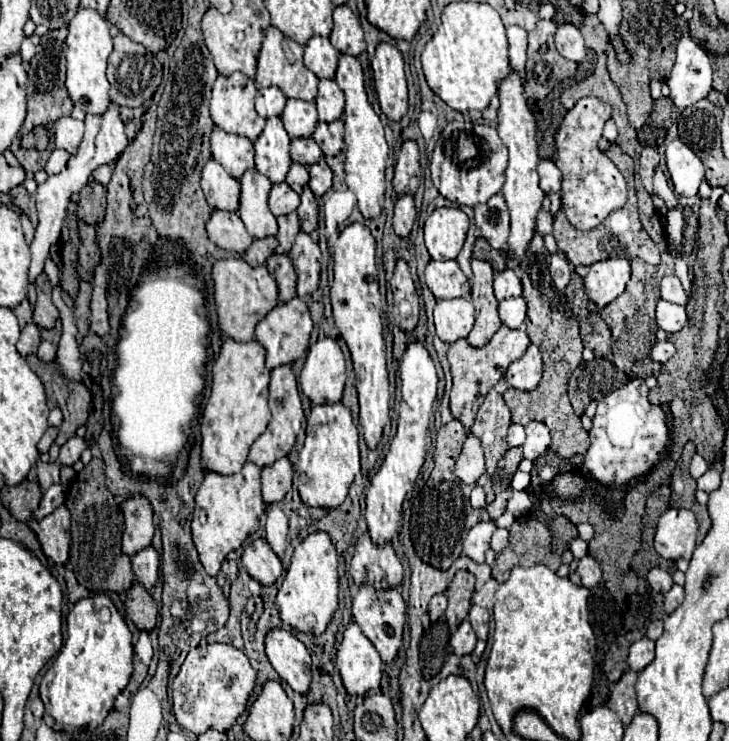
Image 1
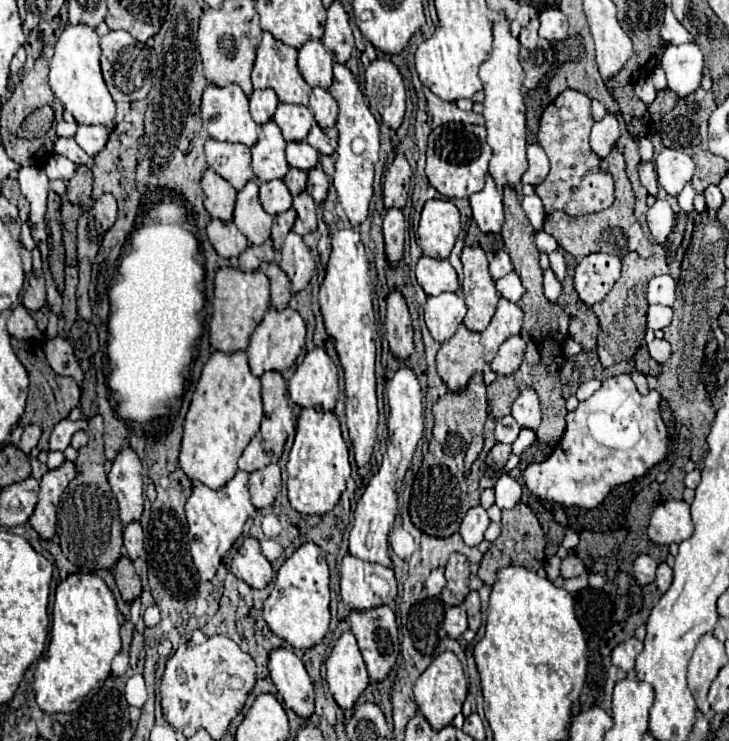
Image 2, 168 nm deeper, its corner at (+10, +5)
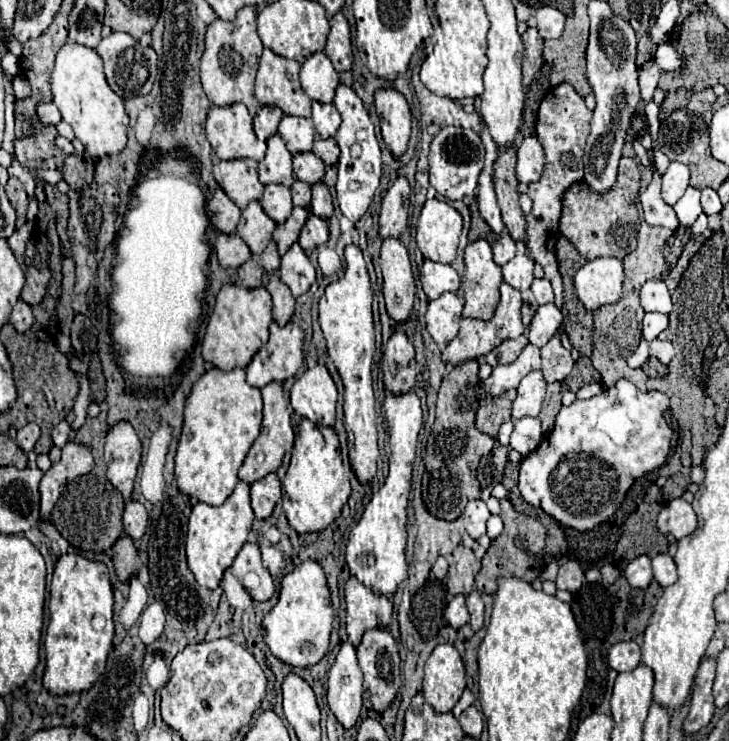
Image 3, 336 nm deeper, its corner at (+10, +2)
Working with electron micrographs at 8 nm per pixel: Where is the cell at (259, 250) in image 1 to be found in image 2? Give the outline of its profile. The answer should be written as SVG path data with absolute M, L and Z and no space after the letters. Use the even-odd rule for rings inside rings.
M267 240L261 246L251 244L247 250L243 250L239 254L239 268L249 272L249 270L257 270L261 262L271 262L271 260L273 260L273 242Z

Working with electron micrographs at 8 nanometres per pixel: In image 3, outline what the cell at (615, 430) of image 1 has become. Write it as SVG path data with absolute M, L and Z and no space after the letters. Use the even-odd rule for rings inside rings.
M619 379L599 395L561 407L553 431L521 461L517 479L521 497L541 507L559 525L577 531L589 531L607 521L621 507L635 479L665 463L673 435L665 419L667 409L665 393L643 393L627 379Z

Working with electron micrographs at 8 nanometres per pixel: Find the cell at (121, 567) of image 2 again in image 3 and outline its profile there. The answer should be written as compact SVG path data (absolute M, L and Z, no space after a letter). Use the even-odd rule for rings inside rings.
M123 535L123 537L119 537L115 541L115 545L111 547L111 559L113 559L115 571L117 571L121 581L129 579L143 565L141 559L139 559L139 553L137 553L135 541L131 537L127 537L127 535Z

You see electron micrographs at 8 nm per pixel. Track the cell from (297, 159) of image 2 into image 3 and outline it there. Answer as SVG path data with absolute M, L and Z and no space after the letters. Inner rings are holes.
M299 153L293 157L293 171L299 181L315 185L325 175L325 163L313 153Z

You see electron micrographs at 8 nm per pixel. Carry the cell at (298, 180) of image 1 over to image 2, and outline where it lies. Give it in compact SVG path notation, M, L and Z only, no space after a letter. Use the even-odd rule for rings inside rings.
M289 168L289 172L285 174L283 178L285 186L289 188L289 192L293 196L297 196L301 190L305 190L307 186L307 172L305 170L299 170L299 168Z

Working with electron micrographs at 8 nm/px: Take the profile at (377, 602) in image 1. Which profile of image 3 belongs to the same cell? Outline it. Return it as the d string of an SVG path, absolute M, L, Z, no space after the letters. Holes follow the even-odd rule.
M371 629L363 635L361 645L357 647L357 659L365 675L365 687L369 691L369 701L371 707L379 713L383 713L397 697L399 687L401 687L401 671L399 671L399 651L397 643L391 637L387 629Z

